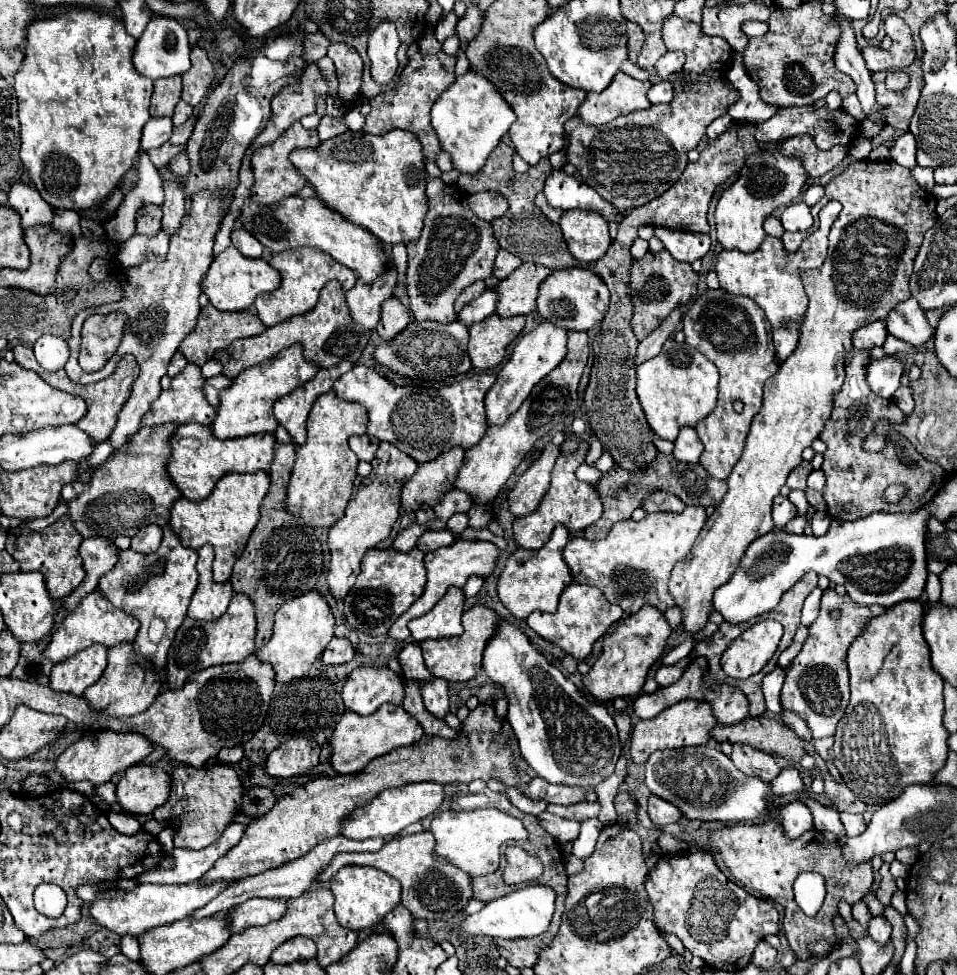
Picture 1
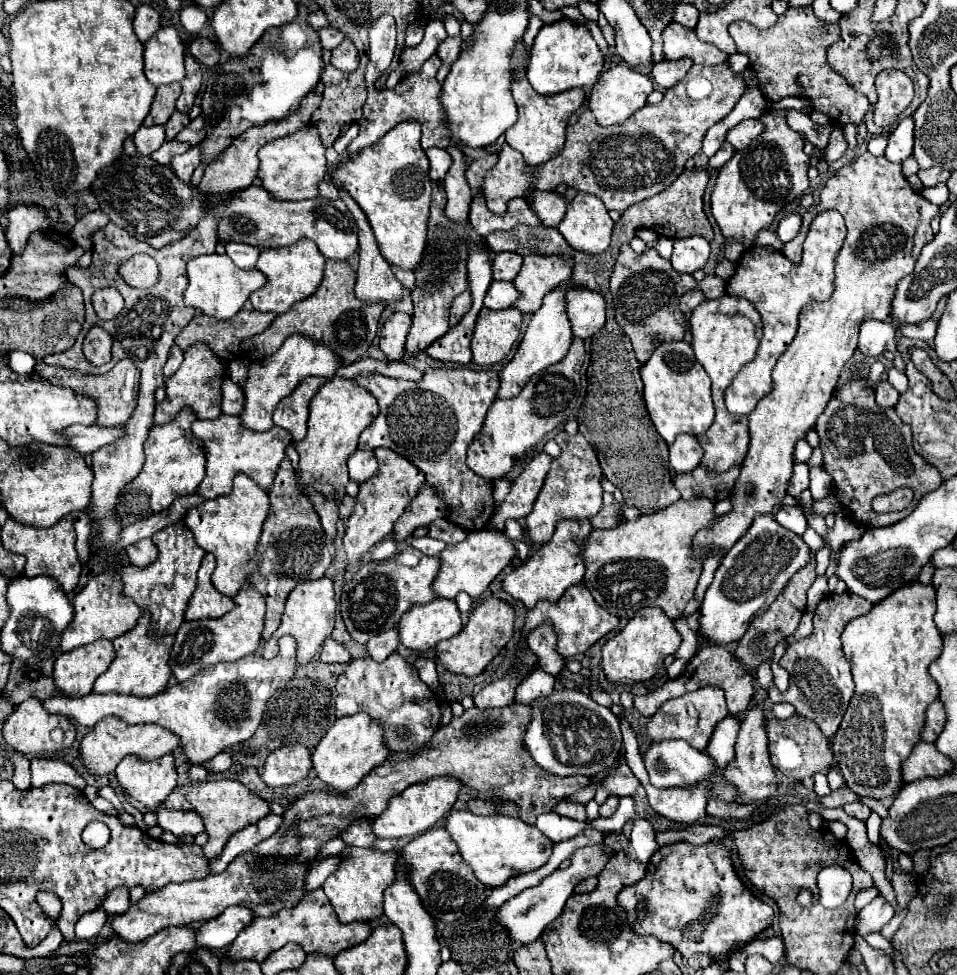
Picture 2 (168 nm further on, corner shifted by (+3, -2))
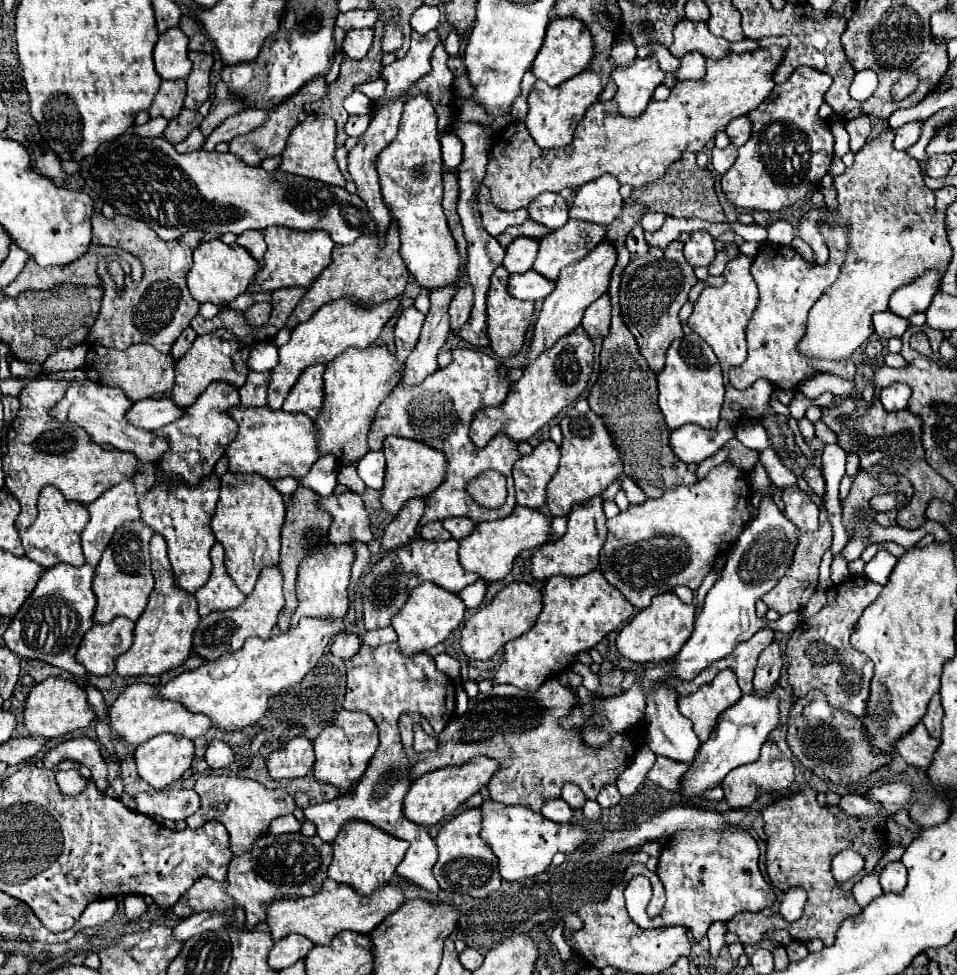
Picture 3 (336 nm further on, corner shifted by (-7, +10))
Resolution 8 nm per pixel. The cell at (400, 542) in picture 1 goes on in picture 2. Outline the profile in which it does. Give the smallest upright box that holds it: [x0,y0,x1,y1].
[370,538,396,560]

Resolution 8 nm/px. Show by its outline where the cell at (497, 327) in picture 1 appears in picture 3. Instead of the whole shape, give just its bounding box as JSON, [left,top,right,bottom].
[486,266,534,358]

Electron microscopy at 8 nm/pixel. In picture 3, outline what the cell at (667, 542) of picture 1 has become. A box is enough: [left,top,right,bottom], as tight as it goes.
[600,462,750,608]

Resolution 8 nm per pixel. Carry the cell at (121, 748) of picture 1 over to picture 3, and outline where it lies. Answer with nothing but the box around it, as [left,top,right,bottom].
[110,684,212,746]

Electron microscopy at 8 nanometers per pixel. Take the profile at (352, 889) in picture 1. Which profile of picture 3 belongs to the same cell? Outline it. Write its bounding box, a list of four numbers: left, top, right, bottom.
[328,822,408,896]

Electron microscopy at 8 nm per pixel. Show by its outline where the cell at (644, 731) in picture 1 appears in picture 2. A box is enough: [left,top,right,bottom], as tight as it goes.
[646,686,728,750]

